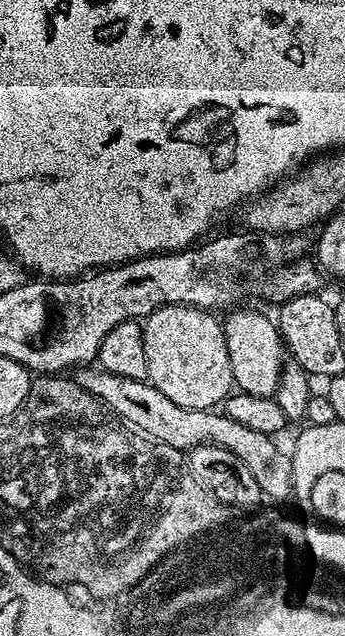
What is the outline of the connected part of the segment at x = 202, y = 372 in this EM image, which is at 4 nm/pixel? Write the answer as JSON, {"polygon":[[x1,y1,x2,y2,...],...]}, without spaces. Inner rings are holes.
{"polygon":[[164,305,152,311,150,316,145,318,142,325,142,338,144,339,144,359,148,359,148,380,150,384,155,385,164,395,168,395,168,399,172,399,172,403,180,403,180,407,188,407,189,409,208,409,213,410,215,407,221,406,226,398,230,396,235,388,234,376,232,375,232,363,228,359,228,343,226,342,226,330,223,322,214,318,213,312,204,309,193,309,190,305]]}

